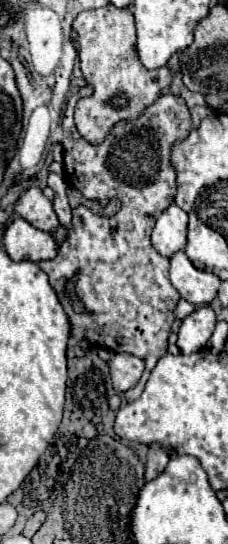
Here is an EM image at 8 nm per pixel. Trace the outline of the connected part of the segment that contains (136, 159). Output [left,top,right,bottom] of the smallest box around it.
[38,86,192,402]

